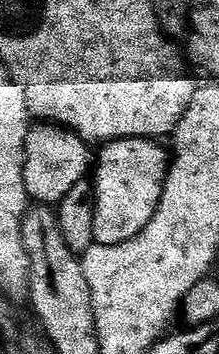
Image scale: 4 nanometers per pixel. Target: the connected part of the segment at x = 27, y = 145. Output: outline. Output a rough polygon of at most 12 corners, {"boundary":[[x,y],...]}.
{"boundary":[[54,123],[23,137],[28,198],[58,206],[84,180],[88,142]]}

